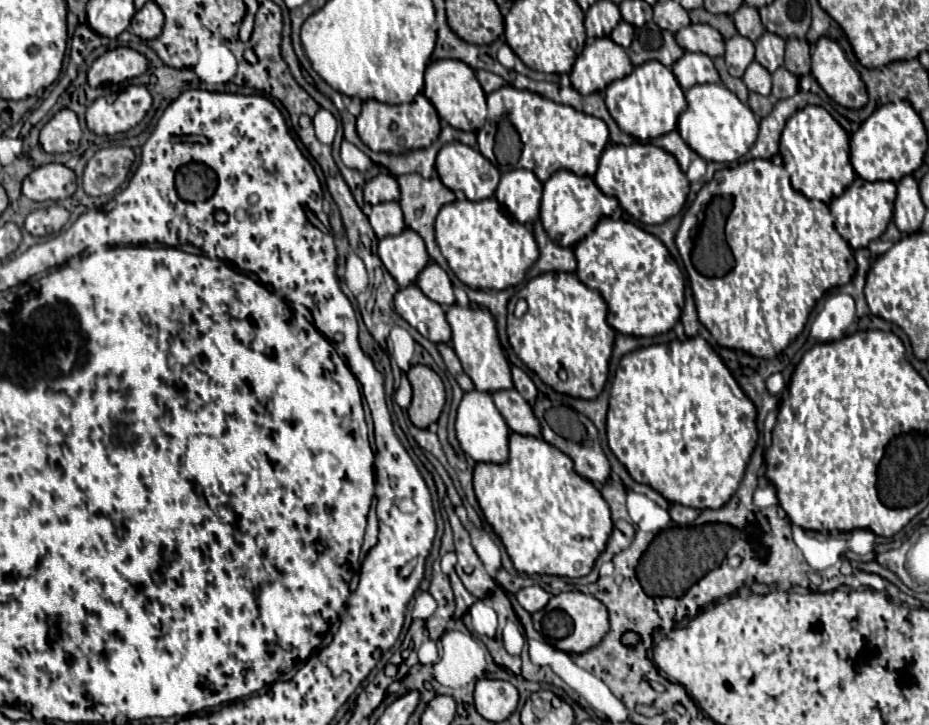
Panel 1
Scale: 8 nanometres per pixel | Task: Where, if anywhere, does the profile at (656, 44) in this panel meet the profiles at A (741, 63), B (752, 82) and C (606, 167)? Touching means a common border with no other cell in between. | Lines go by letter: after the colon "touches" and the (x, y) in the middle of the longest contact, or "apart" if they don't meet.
A: apart
B: apart
C: apart

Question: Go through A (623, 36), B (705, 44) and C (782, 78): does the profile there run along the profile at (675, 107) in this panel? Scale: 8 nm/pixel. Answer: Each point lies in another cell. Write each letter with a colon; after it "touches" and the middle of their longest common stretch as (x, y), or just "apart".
A: apart
B: apart
C: apart

